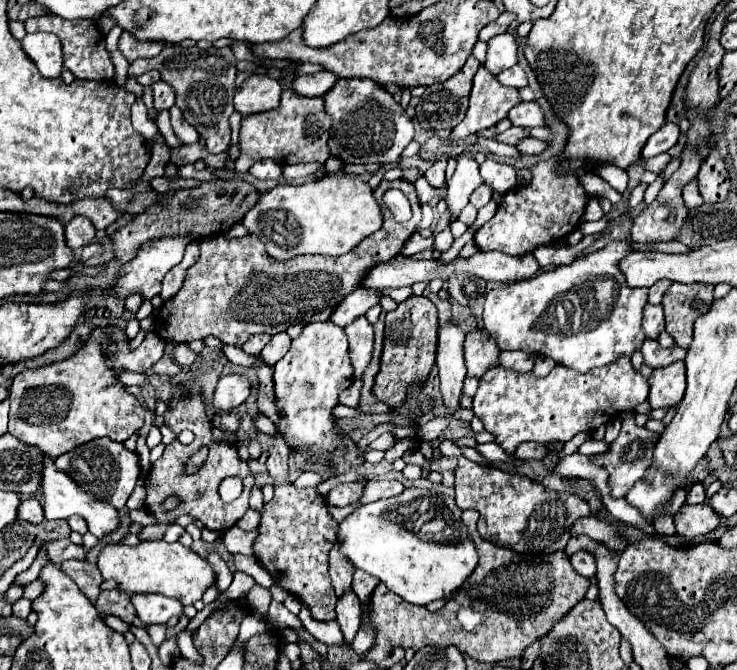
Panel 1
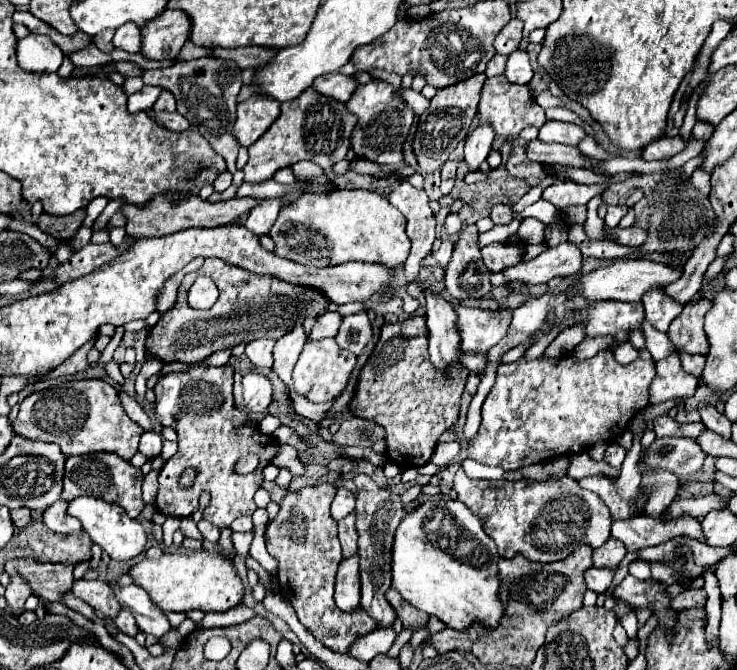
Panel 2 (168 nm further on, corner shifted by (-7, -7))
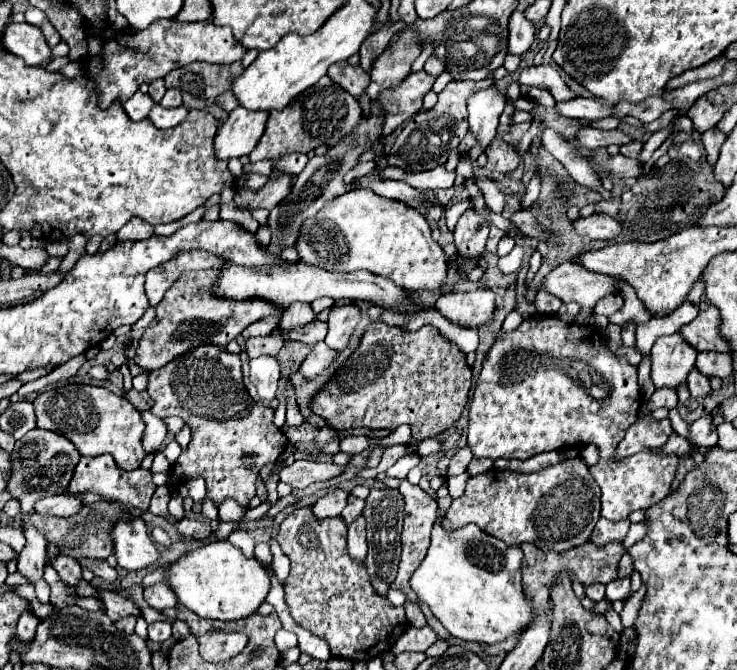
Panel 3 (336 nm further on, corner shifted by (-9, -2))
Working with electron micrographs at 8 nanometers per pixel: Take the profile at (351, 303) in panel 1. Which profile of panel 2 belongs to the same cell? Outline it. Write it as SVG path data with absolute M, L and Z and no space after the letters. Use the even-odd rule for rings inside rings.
M326 312L322 316L318 316L316 324L312 326L308 338L310 340L322 340L322 338L334 338L336 332L338 332L338 326L340 326L340 320L342 316L336 314L336 312Z

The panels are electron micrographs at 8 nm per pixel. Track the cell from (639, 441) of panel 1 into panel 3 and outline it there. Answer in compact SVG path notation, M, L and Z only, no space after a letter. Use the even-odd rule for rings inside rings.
M704 415L704 417L700 417L698 421L694 421L694 423L690 425L690 435L688 435L688 439L694 441L698 447L714 447L716 441L718 441L716 431L714 431L714 427L710 425L710 421L712 421L712 417Z

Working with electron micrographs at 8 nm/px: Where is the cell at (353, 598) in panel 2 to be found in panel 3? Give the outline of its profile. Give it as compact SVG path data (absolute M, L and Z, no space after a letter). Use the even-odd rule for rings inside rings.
M364 517L356 519L350 527L348 527L348 555L356 561L364 561L366 557L366 521Z

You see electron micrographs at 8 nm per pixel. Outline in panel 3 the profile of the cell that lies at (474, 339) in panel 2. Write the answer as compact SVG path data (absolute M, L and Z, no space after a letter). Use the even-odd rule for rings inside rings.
M478 289L472 293L446 293L434 305L450 323L468 329L482 329L492 321L496 303L490 289Z

